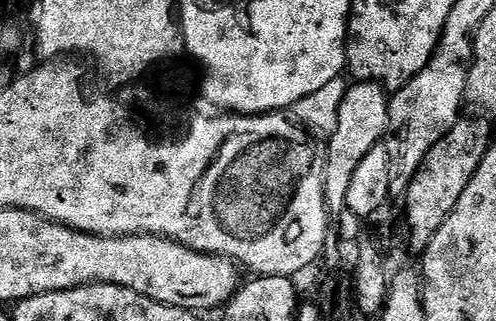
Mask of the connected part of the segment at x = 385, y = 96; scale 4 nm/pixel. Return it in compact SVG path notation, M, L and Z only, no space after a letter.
M354 82L339 105L339 125L335 133L327 139L327 158L325 160L325 204L330 212L338 213L346 208L347 188L355 168L363 162L363 157L375 149L389 133L390 92L380 83Z

